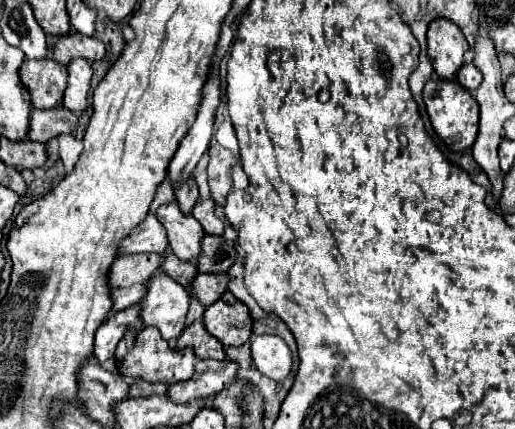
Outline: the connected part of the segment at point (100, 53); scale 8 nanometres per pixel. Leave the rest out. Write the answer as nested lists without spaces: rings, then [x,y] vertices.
[[[80,33],[60,37],[54,45],[54,61],[62,65],[70,65],[74,59],[88,59],[90,63],[102,61],[106,55],[106,47],[96,37],[82,37]]]

